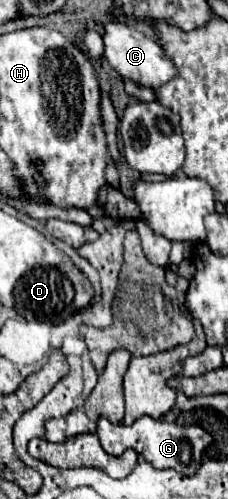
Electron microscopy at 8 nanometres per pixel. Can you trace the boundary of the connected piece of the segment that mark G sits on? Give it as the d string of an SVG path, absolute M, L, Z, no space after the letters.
M140 417L134 425L126 427L126 425L112 425L108 419L98 419L98 437L100 443L104 447L104 451L108 455L122 455L126 449L134 449L136 453L140 453L152 467L156 469L174 469L186 477L192 477L200 465L202 465L202 455L204 449L212 443L210 433L206 433L202 427L198 425L190 425L190 427L180 427L176 423L166 423L160 419L152 419L152 417Z

